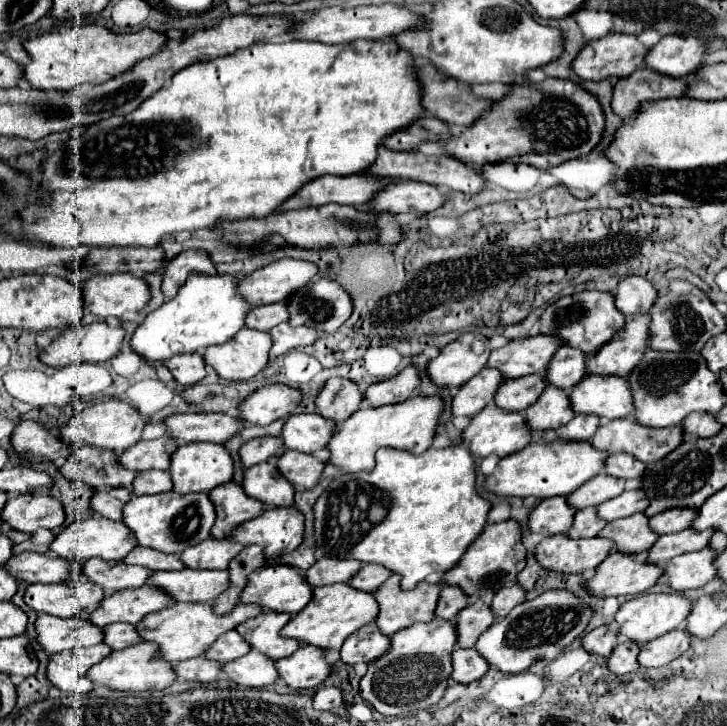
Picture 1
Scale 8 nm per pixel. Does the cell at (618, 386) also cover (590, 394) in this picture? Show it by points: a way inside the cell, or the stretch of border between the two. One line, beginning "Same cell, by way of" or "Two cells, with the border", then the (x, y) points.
Same cell, by way of (605, 397)

